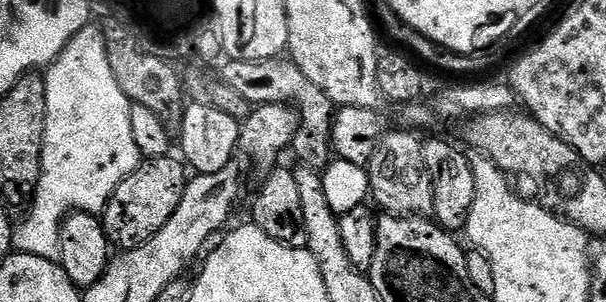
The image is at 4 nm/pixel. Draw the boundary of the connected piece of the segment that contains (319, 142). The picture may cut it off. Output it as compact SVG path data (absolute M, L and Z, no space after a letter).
M286 56L269 58L268 60L260 60L259 62L256 60L236 60L235 62L226 60L223 63L222 71L220 71L222 81L229 88L232 88L237 95L246 97L251 107L267 106L268 104L285 104L296 111L298 115L298 128L294 132L292 154L298 157L297 161L299 163L313 168L321 167L327 161L326 153L329 155L332 150L330 141L332 140L332 124L334 123L336 113L334 102L325 95L325 92L321 91L315 84L312 84L295 62Z

